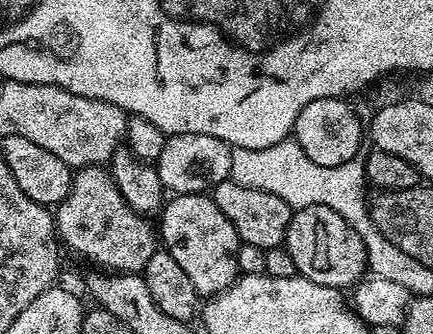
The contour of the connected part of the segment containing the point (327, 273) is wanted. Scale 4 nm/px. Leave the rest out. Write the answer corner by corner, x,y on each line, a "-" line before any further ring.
309,206
292,211
285,246
289,254
293,254
296,273
321,286
347,290
364,279
368,271
367,251
357,230
353,230
341,214
329,210
329,206

